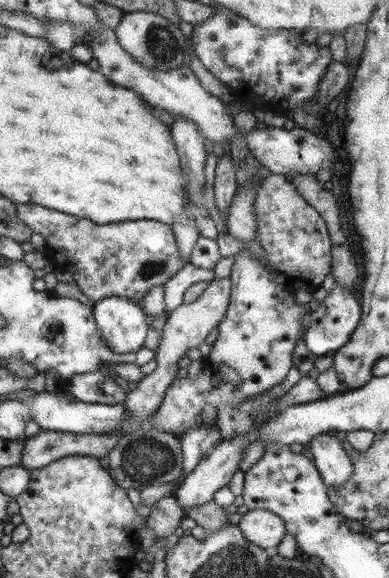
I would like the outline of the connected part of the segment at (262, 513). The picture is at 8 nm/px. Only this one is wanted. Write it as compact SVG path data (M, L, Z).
M260 508L249 509L237 526L250 544L269 552L278 548L286 534L284 522L276 514Z

